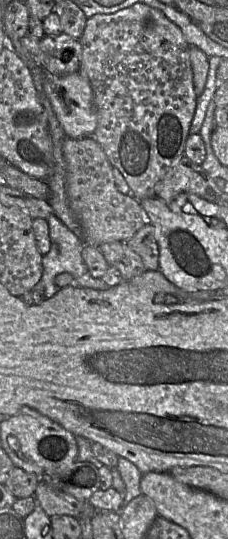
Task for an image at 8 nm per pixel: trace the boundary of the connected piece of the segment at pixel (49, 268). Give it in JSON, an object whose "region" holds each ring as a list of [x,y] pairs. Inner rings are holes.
{"region":[[[55,215],[47,218],[50,236],[50,249],[42,256],[43,272],[41,281],[44,289],[51,297],[60,289],[55,282],[55,277],[62,273],[70,273],[75,285],[82,288],[106,290],[109,286],[102,279],[90,275],[81,255],[84,241],[77,237]]]}

